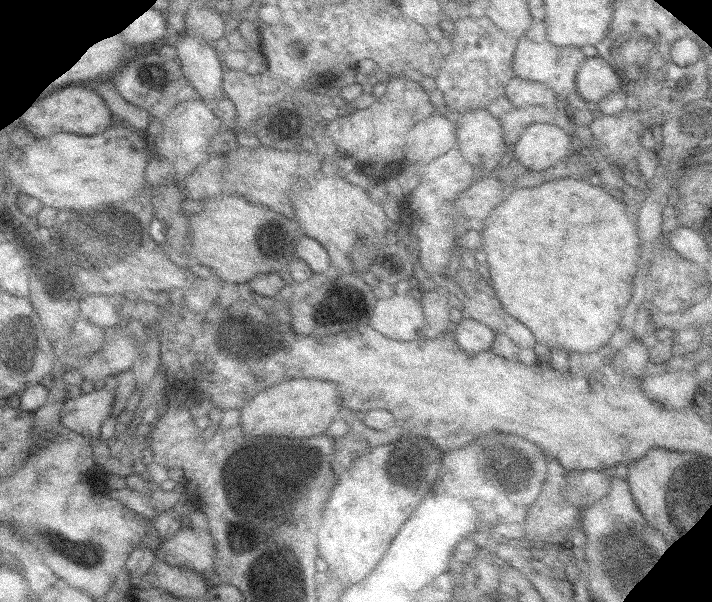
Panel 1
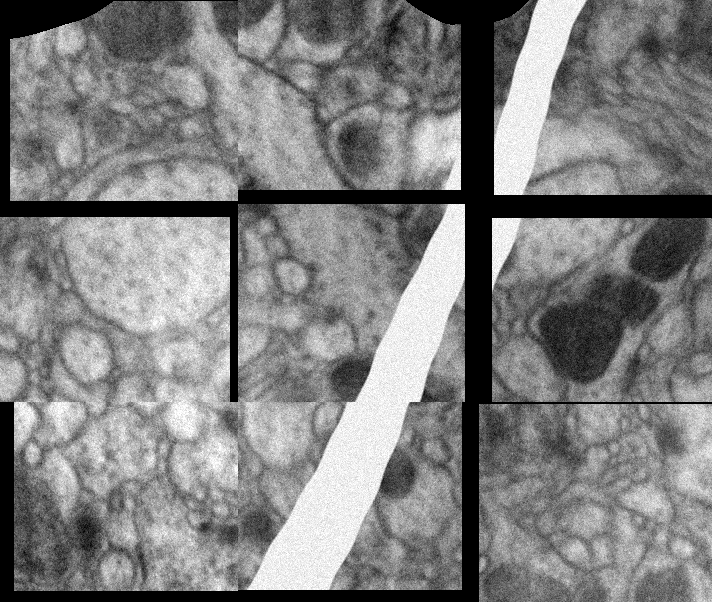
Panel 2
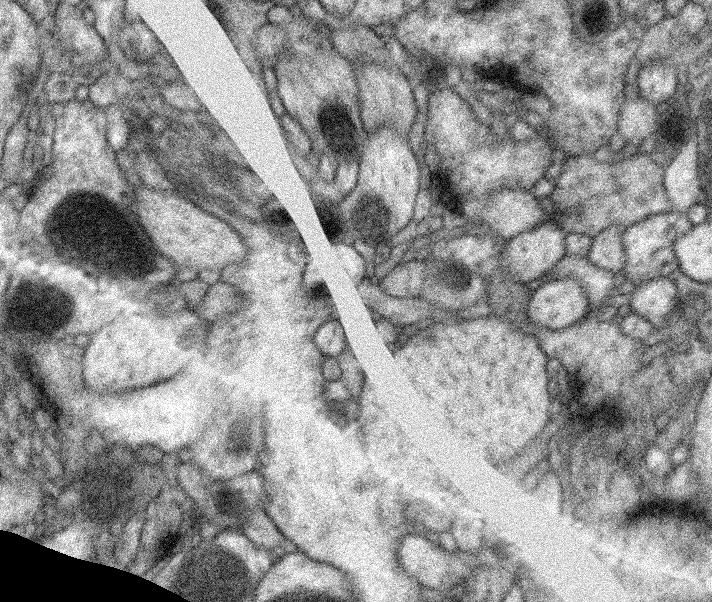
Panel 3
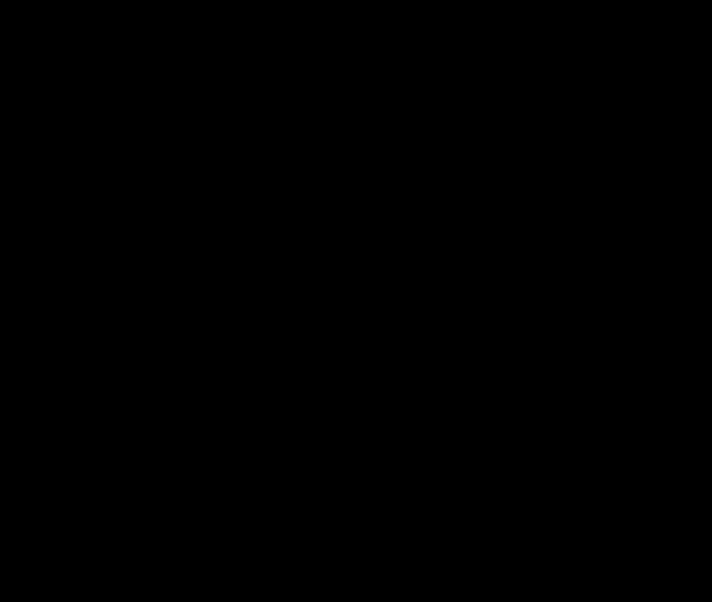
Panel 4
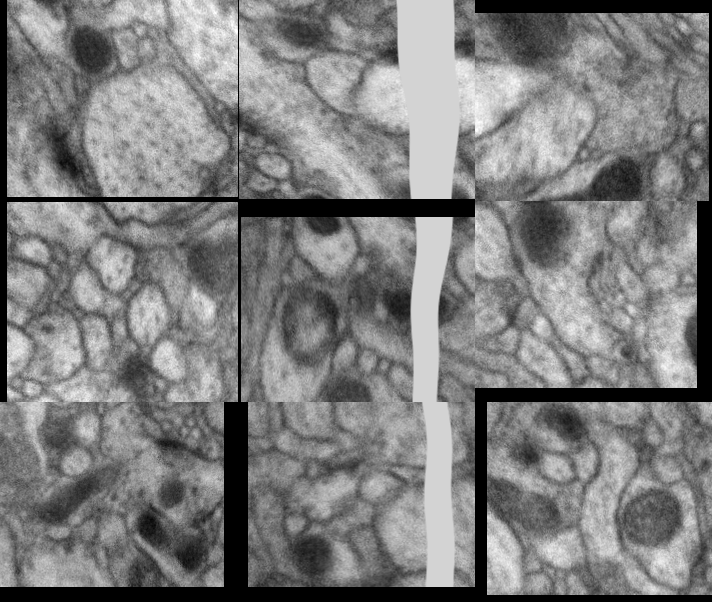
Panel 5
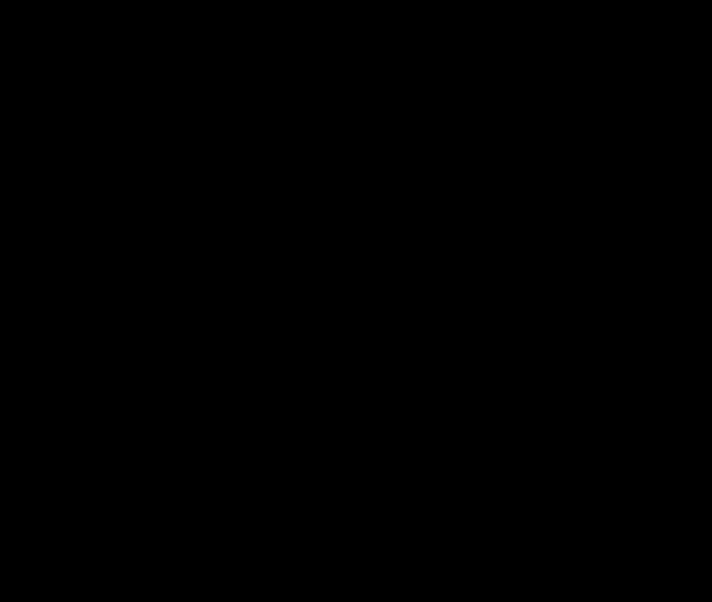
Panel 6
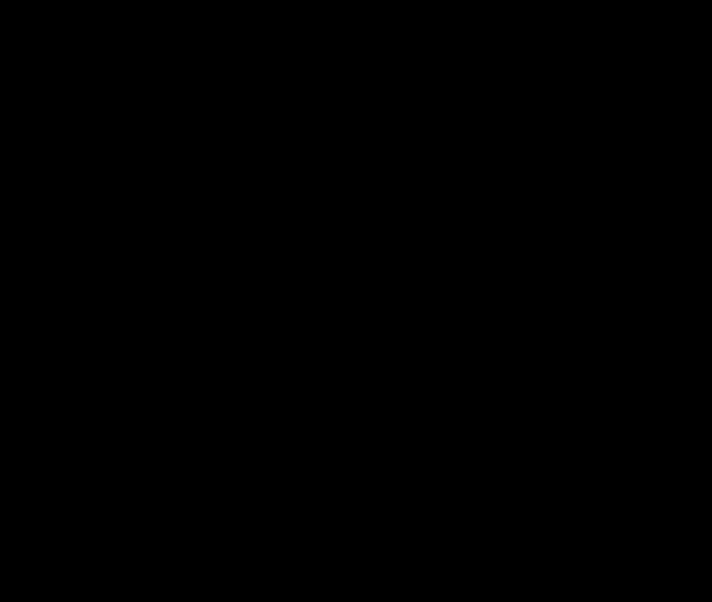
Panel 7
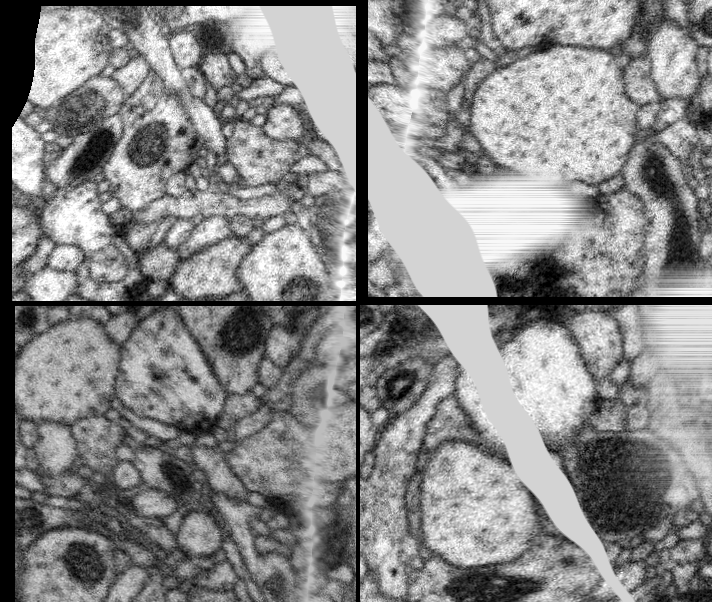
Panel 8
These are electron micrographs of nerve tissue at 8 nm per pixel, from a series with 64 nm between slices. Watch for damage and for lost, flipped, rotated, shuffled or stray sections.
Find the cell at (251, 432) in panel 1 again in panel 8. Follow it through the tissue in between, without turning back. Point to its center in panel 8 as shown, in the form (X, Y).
(346, 443)

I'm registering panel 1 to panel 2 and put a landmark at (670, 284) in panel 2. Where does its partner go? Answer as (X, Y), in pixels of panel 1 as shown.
(240, 568)

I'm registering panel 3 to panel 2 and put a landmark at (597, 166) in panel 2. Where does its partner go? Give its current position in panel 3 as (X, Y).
(97, 383)

